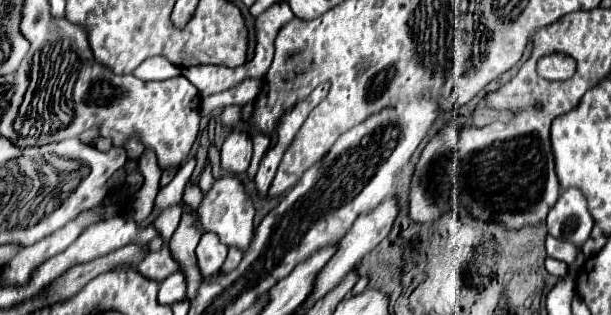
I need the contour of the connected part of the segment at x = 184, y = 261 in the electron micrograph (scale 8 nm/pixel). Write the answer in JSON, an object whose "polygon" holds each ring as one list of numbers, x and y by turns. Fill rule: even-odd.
{"polygon":[[183,213,179,227,175,229,171,241,169,241,169,251,173,259,179,263,181,273,187,279,187,299,193,299,197,295,197,287,201,287,203,277,199,275,197,267,197,257,195,257,195,247,199,243,201,233,195,229,195,217,189,213]]}

